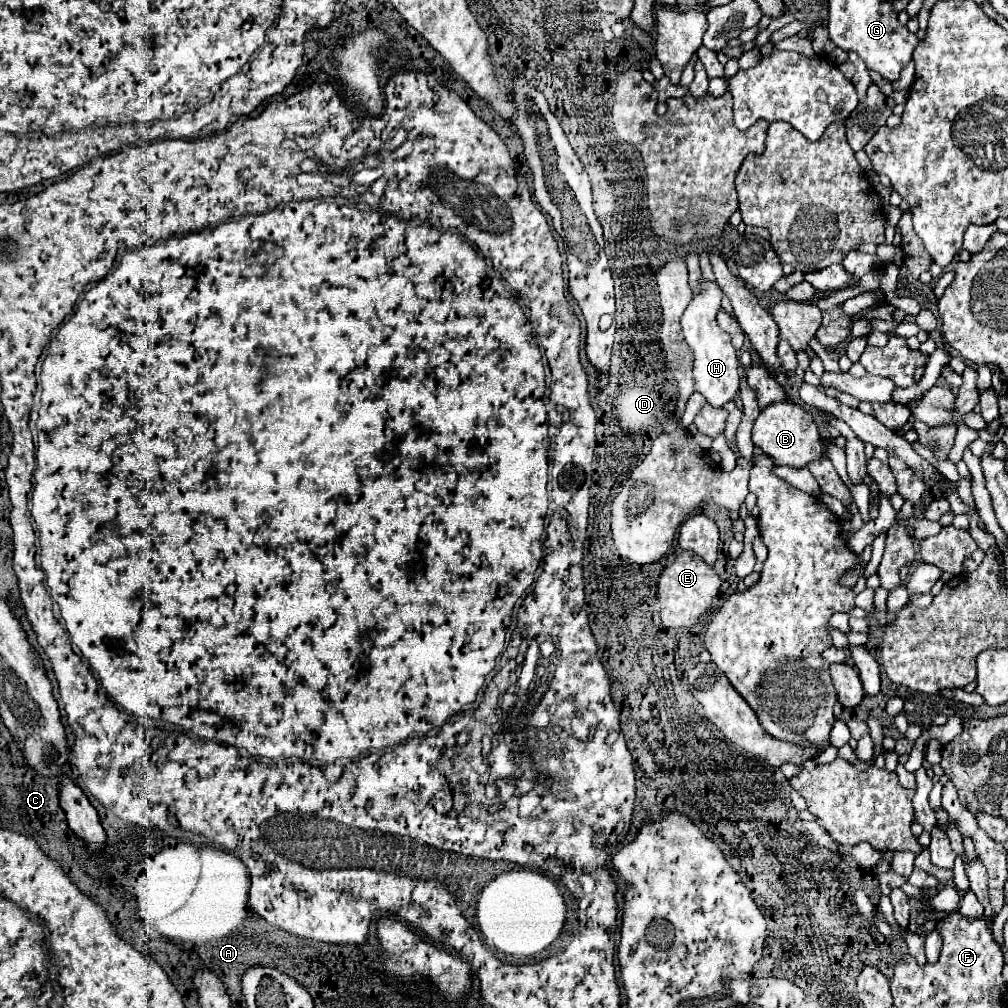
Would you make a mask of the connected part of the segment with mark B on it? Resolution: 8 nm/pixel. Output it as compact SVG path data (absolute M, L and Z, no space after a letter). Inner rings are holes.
M777 402L763 408L753 426L753 444L775 460L777 466L791 466L791 468L805 468L809 462L819 460L823 456L823 444L817 432L817 424L813 416L803 410L799 404L793 402Z

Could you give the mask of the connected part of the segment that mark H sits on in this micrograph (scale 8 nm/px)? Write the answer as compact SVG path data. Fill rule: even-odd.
M701 280L701 294L693 296L689 308L685 310L685 314L681 318L685 340L687 340L689 348L695 352L695 368L693 368L693 376L697 382L695 390L699 394L703 394L711 406L725 406L727 402L735 400L737 392L739 392L737 350L733 348L729 334L723 332L715 320L715 316L721 308L721 298L723 298L723 290L717 286L717 282Z

